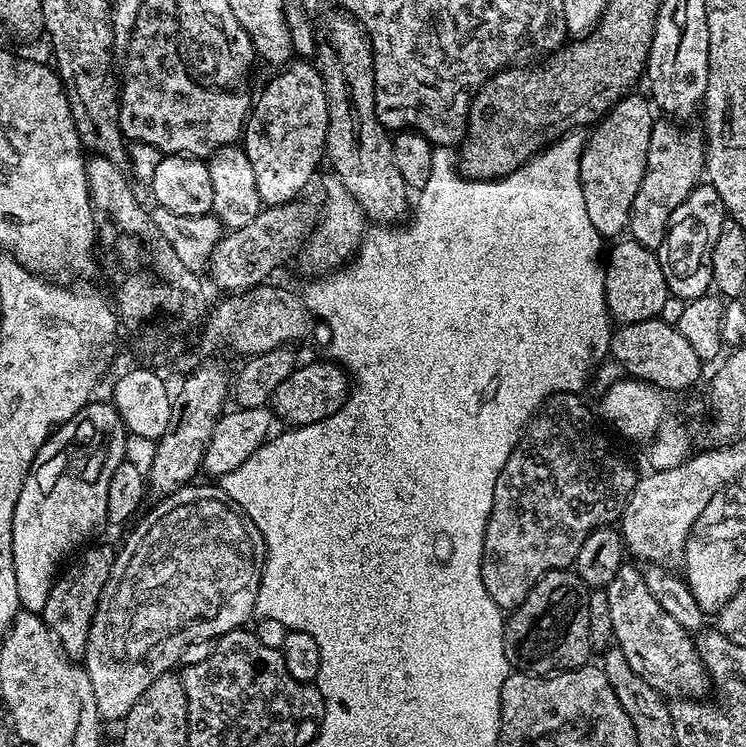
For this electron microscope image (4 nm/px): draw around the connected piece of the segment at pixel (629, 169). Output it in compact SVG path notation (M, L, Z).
M629 94L620 99L615 106L599 121L593 136L587 137L584 153L580 159L580 185L582 198L586 198L586 214L590 214L590 222L594 222L594 230L600 232L601 237L619 237L628 227L628 219L634 206L634 196L638 194L638 186L642 186L646 174L646 162L650 150L650 138L654 123L653 105L649 97Z

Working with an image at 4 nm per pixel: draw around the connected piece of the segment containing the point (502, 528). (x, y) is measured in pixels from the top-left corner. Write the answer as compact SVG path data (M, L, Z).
M556 392L541 404L514 446L502 474L494 486L494 506L484 531L484 549L480 573L486 594L502 610L519 606L530 590L548 572L568 570L575 565L582 542L596 528L619 521L638 479L618 453L612 452L608 440L596 429L592 412L574 392Z

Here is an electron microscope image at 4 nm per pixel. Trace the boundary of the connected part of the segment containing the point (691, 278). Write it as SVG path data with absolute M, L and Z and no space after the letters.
M701 182L674 210L668 225L668 233L662 238L659 248L655 249L658 262L662 266L662 278L666 278L666 286L671 295L682 298L685 302L709 295L712 288L712 255L714 242L718 242L718 234L722 234L722 226L726 219L724 203L718 198L718 190L707 182Z

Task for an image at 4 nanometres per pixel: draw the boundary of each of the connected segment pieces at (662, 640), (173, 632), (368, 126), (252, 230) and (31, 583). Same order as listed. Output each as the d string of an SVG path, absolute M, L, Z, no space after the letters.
M625 562L614 574L614 582L606 589L610 606L610 622L614 622L612 638L615 647L626 654L630 670L665 698L704 698L709 695L710 681L704 663L696 653L696 641L658 604L644 581L644 573L632 562Z
M201 482L187 484L185 488L179 488L173 492L170 497L168 509L165 510L162 505L156 504L144 517L131 525L132 533L124 540L124 545L119 545L116 553L116 561L110 570L110 578L100 595L100 601L96 607L96 613L90 626L88 635L88 645L82 657L82 667L84 673L90 678L90 686L94 690L94 702L98 708L98 714L101 721L116 720L123 721L128 711L138 702L142 694L150 687L150 682L162 674L172 672L175 664L183 657L185 650L191 644L203 644L205 642L215 641L217 638L225 636L226 633L232 632L235 628L244 628L247 620L253 619L256 611L256 599L258 598L258 586L260 585L260 575L264 569L264 536L254 526L254 522L249 520L243 512L237 508L236 503L225 494L218 486L207 488Z
M332 10L321 22L314 63L324 78L326 90L326 160L332 163L331 171L340 177L342 186L346 186L369 221L380 226L392 226L403 221L410 212L410 189L404 183L402 174L398 174L398 166L394 166L389 129L376 117L372 41L355 17Z
M292 201L263 207L247 226L225 233L209 260L209 275L215 284L228 294L247 292L265 283L282 264L303 247L316 224L316 212L308 206Z
M89 402L82 411L74 414L74 418L70 418L53 431L34 458L32 468L22 486L22 494L18 494L18 506L14 506L12 549L14 578L18 582L18 598L23 611L43 613L46 598L62 565L73 553L83 549L104 523L109 523L110 518L106 514L106 494L110 491L114 470L118 470L120 463L125 459L124 451L130 433L124 427L124 422L112 402L96 403Z

